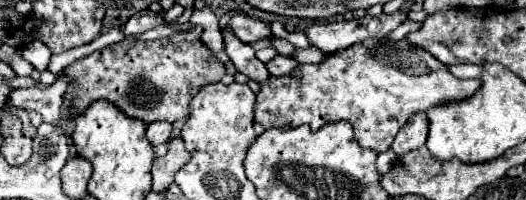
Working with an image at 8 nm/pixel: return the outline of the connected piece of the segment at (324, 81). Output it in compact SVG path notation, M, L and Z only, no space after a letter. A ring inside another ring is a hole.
M366 39L332 53L320 65L300 65L292 75L270 77L260 83L260 87L254 121L264 129L298 127L306 123L312 131L318 131L326 123L348 121L360 147L382 153L392 145L396 133L412 115L442 103L472 97L474 91L482 87L482 81L454 77L436 57L408 41ZM402 65L414 65L414 71Z

